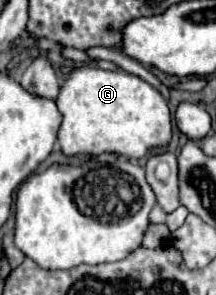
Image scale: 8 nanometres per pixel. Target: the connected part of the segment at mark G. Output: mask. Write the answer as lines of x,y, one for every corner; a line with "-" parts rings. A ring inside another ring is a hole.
90,65
74,67
56,97
62,113
58,141
64,155
120,153
140,159
152,147
170,143
170,109
166,99
144,79
126,71
104,71

